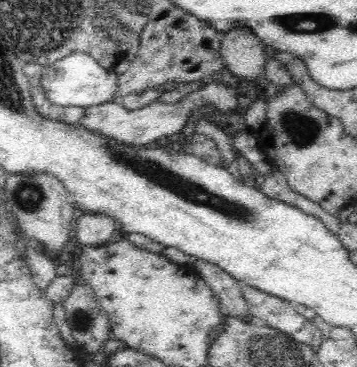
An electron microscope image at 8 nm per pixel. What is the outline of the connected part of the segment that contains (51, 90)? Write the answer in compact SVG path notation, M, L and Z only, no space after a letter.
M83 51L74 52L53 65L45 66L40 76L39 84L45 90L47 99L56 106L87 109L109 103L118 92L118 75L114 70L102 68L90 54Z

